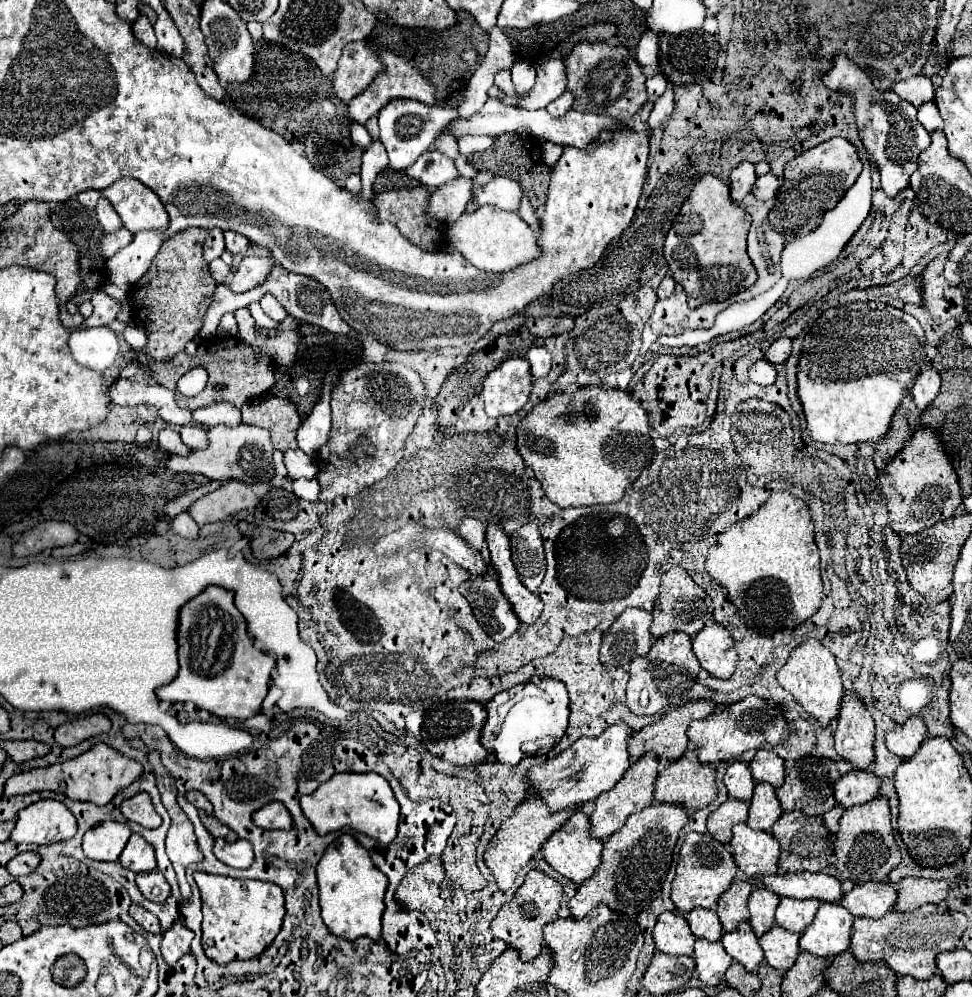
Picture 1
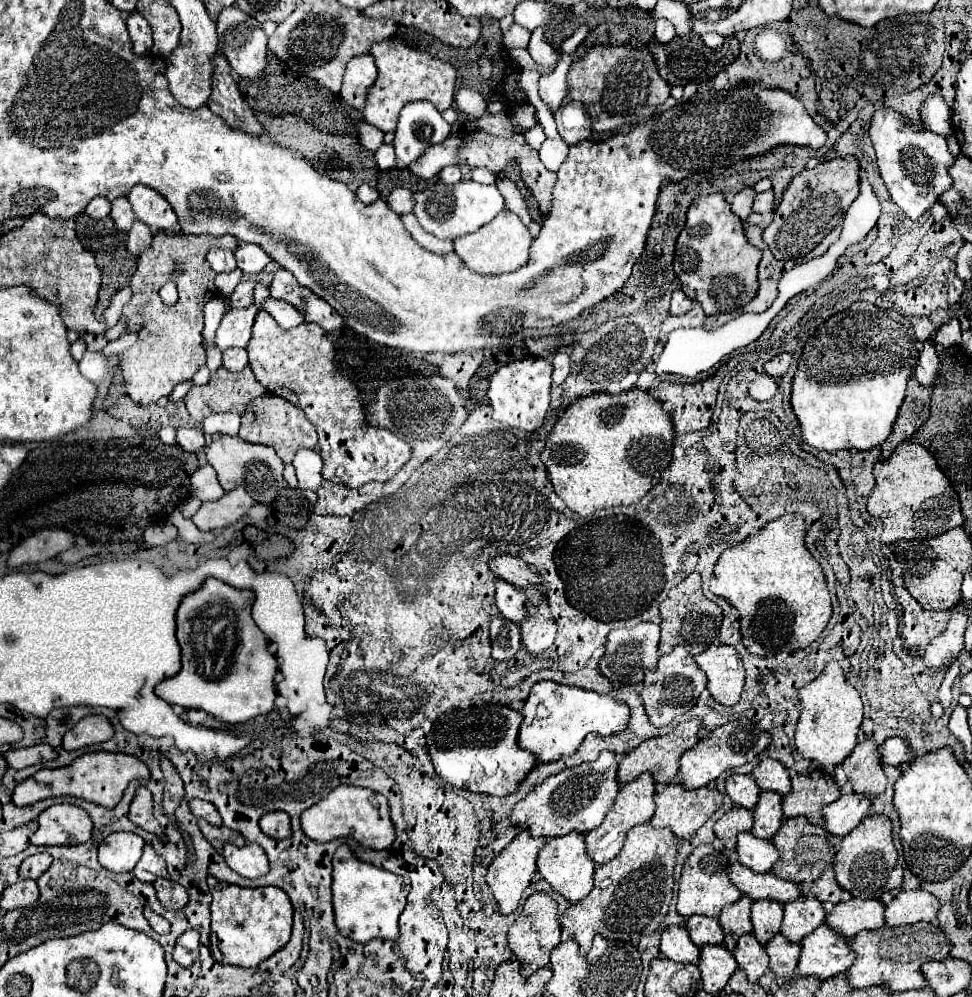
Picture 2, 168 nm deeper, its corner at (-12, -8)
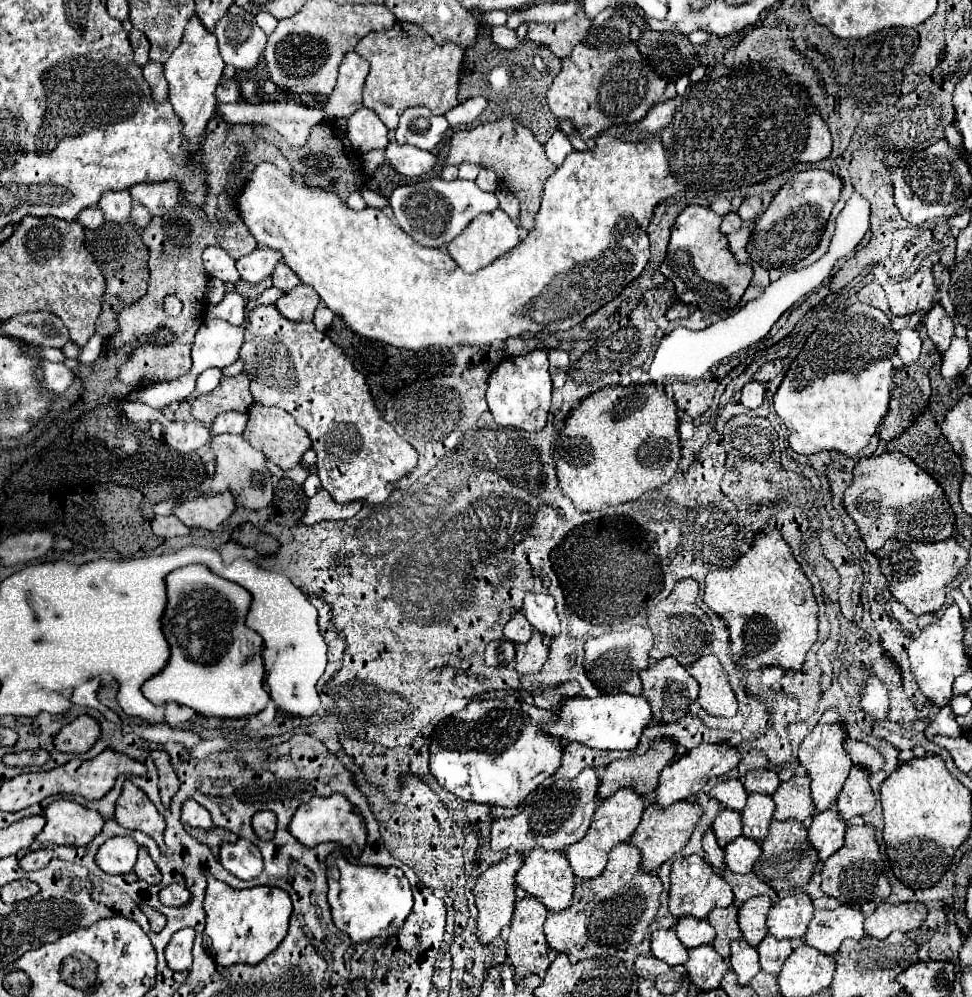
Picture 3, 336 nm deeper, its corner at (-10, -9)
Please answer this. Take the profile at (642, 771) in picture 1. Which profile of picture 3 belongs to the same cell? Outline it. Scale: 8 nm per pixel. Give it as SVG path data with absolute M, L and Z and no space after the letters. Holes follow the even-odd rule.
M629 787L619 789L611 797L603 799L595 809L595 817L591 819L591 829L587 829L583 841L577 841L575 845L565 849L565 857L567 857L575 877L579 877L579 879L599 877L599 873L607 865L609 851L617 843L623 843L623 841L627 841L631 837L631 833L637 829L637 825L641 821L641 813L643 813L643 799L641 799L641 795L637 795Z

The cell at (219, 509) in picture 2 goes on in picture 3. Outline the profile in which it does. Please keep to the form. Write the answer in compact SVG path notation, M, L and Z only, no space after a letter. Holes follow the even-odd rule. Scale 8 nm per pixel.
M219 493L213 497L187 499L173 509L173 515L187 527L201 527L215 531L235 511L235 499L231 493Z

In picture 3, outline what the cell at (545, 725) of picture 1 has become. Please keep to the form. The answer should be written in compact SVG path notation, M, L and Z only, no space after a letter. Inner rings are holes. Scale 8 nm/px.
M629 693L599 695L595 699L565 699L563 707L557 713L559 721L553 725L543 725L543 731L565 741L577 741L587 747L605 751L633 751L639 745L643 729L647 729L647 725L651 725L653 721L651 705L647 703L647 699L643 695L635 697Z

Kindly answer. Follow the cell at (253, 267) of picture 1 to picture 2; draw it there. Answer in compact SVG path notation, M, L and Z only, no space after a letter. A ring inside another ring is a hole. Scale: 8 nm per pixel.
M243 280L235 292L231 294L233 308L249 308L253 304L253 292L255 292L257 280Z

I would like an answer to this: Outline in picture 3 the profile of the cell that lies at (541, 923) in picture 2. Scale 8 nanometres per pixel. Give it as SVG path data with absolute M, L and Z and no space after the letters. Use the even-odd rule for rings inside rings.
M525 897L515 903L513 921L509 925L509 937L507 937L507 957L509 957L511 965L515 967L517 981L529 973L543 975L549 967L549 945L547 945L545 933L543 933L545 919L547 919L547 909L545 909L545 905L539 903L539 899Z

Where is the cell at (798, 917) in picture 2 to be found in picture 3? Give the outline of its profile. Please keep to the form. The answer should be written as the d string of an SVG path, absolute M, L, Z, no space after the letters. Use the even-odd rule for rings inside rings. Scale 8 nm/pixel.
M795 893L773 903L767 915L767 929L777 939L801 941L813 917L813 903L807 893Z

